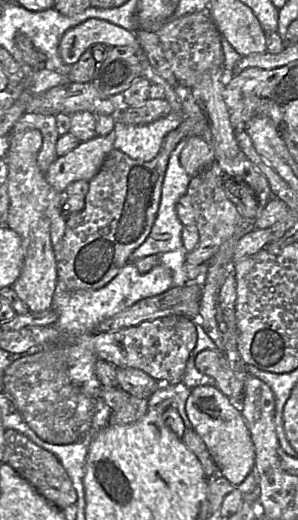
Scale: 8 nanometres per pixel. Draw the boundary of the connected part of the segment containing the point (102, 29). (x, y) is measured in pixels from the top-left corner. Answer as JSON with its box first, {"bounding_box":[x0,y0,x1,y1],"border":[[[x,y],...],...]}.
{"bounding_box":[59,19,139,64],"border":[[[88,19],[69,29],[61,38],[59,54],[64,63],[75,64],[93,45],[139,47],[134,32],[101,19]]]}

